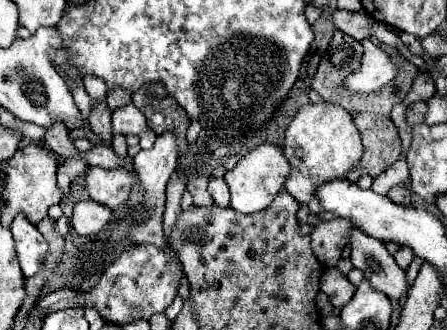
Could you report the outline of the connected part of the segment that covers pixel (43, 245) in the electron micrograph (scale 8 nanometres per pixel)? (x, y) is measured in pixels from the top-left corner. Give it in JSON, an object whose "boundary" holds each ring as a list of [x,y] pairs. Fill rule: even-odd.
{"boundary":[[[17,216],[11,226],[13,238],[15,238],[15,250],[17,250],[17,260],[21,266],[21,272],[25,278],[31,278],[39,274],[45,266],[49,244],[43,238],[43,234],[27,222],[25,216]]]}

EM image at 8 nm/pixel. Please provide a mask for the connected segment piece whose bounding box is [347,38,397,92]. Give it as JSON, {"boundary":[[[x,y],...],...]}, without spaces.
{"boundary":[[[369,38],[361,40],[361,44],[365,48],[361,70],[347,78],[347,88],[353,92],[375,92],[387,82],[391,82],[397,70],[391,64],[391,58],[379,46],[375,46]]]}

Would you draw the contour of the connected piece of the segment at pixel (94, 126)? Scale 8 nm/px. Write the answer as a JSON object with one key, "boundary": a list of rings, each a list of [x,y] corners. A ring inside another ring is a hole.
{"boundary":[[[97,100],[89,112],[89,126],[91,130],[103,138],[105,146],[111,144],[111,110],[107,108],[105,100]]]}

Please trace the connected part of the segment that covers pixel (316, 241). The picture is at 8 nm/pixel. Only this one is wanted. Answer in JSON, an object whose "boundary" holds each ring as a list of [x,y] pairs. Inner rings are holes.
{"boundary":[[[333,218],[329,222],[319,222],[311,236],[311,248],[317,260],[329,268],[337,266],[341,252],[347,246],[347,234],[353,230],[353,224],[343,218]]]}

